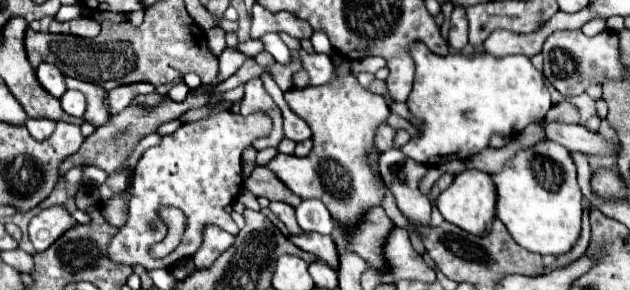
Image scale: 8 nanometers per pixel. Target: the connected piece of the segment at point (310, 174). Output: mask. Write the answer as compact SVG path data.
M345 60L339 66L339 74L325 86L309 86L303 90L287 90L285 100L289 108L303 118L313 132L313 150L309 156L287 156L277 154L269 168L287 184L291 192L299 198L317 198L321 200L333 216L333 222L339 230L333 230L331 238L337 246L351 250L347 236L341 232L353 232L363 214L379 206L385 198L385 184L371 166L371 152L381 156L381 150L375 146L375 132L385 124L389 116L389 106L383 96L377 96L359 86L357 78L349 72L349 62Z

